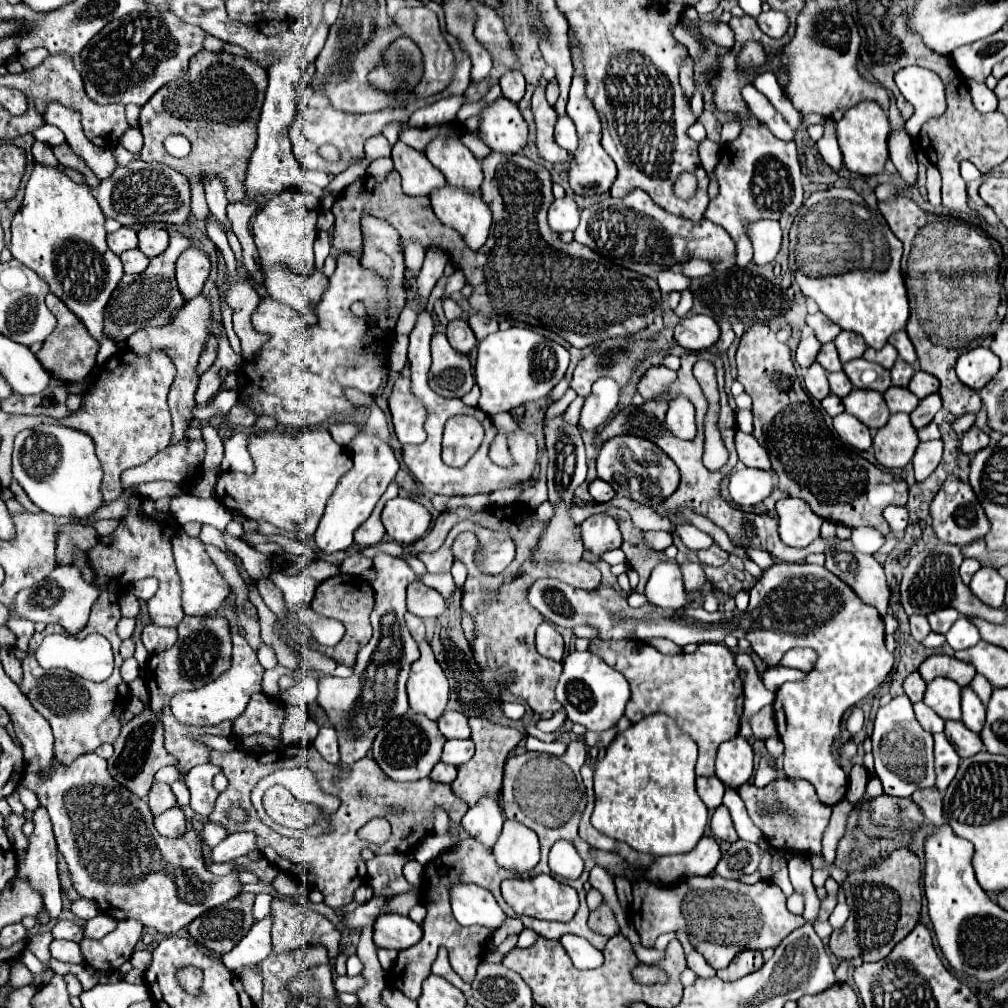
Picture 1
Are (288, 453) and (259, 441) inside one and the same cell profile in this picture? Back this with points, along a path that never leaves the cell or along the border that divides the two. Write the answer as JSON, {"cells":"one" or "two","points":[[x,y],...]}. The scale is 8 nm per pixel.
{"cells":"one","points":[[275,440]]}

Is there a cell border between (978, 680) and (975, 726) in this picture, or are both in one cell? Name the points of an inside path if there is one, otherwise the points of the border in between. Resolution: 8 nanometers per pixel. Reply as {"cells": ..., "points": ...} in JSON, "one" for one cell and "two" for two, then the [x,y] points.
{"cells":"two","points":[[968,686],[969,689],[972,689],[976,693],[976,696],[982,701],[982,704],[985,704],[986,706]]}

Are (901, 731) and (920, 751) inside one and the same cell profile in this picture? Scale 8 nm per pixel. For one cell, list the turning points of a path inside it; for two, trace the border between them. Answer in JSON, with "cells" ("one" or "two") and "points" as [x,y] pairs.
{"cells":"one","points":[[901,744]]}

